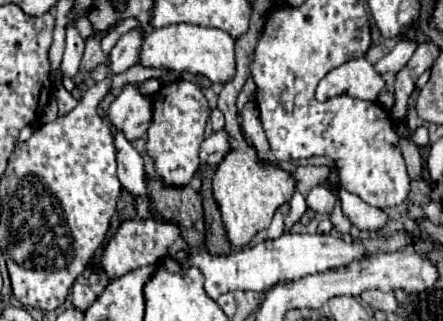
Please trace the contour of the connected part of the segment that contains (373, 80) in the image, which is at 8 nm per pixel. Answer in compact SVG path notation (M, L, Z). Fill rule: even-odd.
M356 58L354 62L346 62L332 72L328 72L318 88L316 100L326 102L332 96L352 96L358 100L378 100L380 92L384 90L382 76L374 70L374 66L366 58Z

